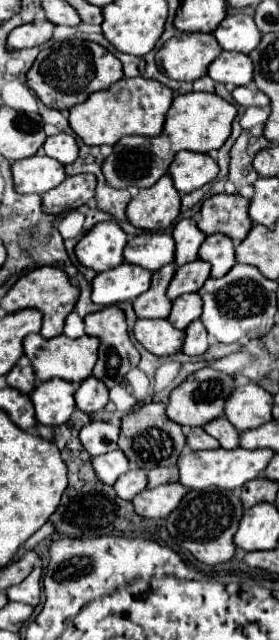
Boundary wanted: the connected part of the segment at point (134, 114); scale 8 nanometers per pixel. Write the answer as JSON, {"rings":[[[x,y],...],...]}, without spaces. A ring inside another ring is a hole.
{"rings":[[[145,77],[121,79],[113,87],[105,89],[105,91],[91,93],[91,97],[87,97],[87,101],[71,107],[69,109],[69,125],[75,131],[75,135],[79,135],[85,143],[115,145],[125,135],[155,137],[163,129],[165,115],[169,111],[171,101],[173,101],[173,91],[155,79],[145,79]],[[119,89],[129,89],[131,101],[117,103],[113,99],[113,91],[119,91]]]}

